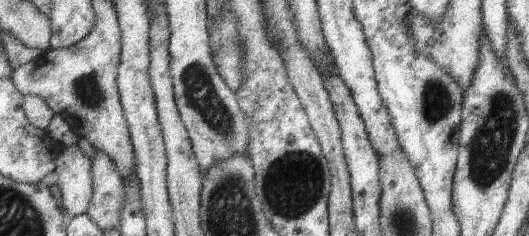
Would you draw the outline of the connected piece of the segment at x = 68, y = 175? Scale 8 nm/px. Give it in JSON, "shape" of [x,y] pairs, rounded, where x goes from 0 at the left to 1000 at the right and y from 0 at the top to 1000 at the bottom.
{"shape":[[[149,614],[121,619],[106,733],[112,742],[117,860],[138,924],[164,907],[172,877],[180,818],[176,725],[174,674],[157,648]]]}

